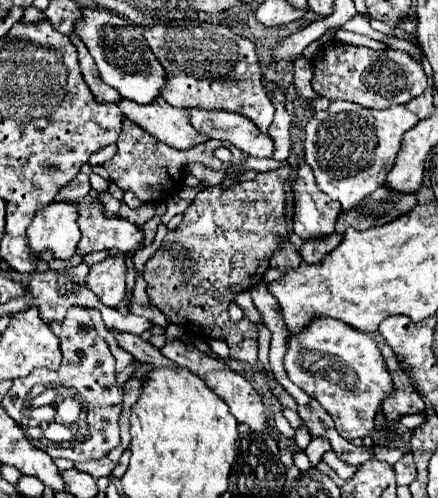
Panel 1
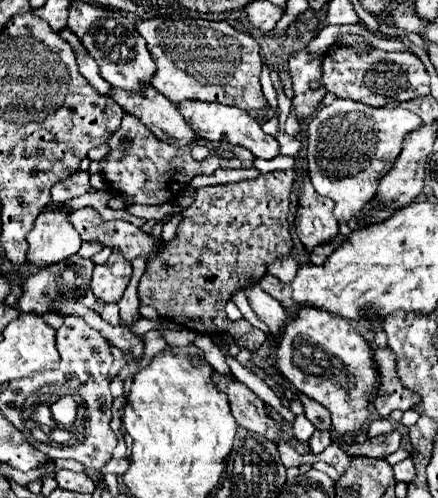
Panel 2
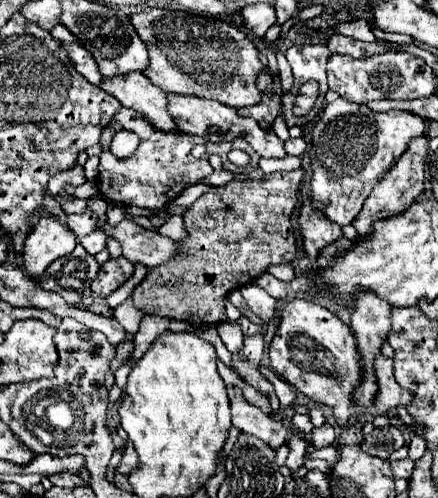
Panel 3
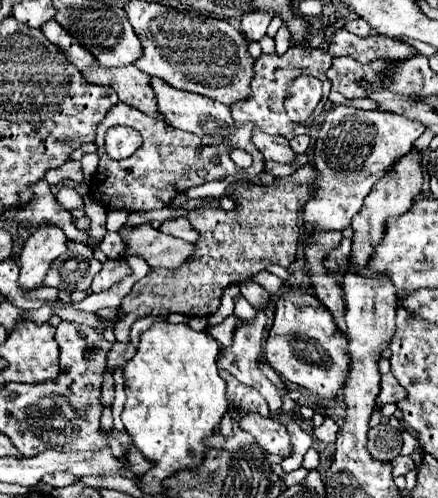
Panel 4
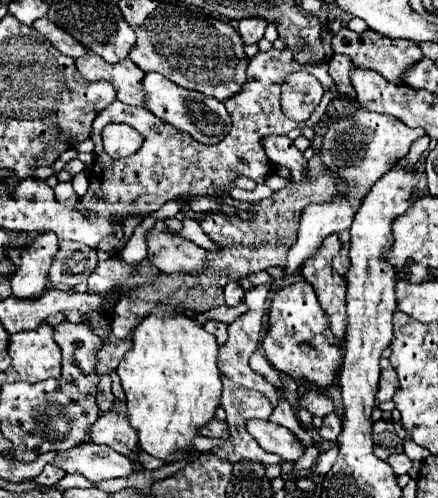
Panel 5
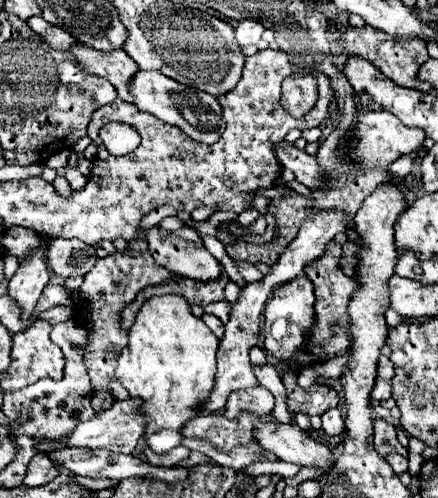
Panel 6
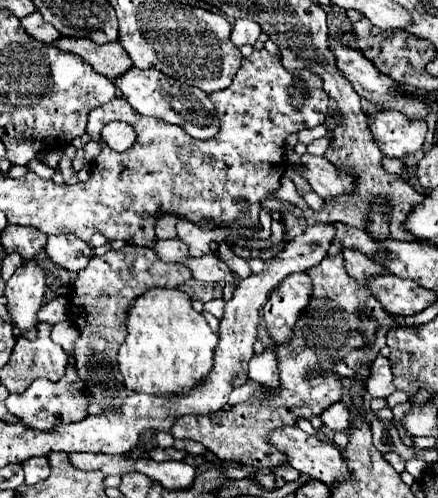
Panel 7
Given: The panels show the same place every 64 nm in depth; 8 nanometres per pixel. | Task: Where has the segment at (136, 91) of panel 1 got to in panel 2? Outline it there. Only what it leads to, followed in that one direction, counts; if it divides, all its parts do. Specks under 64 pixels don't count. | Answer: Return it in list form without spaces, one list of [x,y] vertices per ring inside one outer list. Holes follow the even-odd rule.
[[[72,2],[68,28],[82,40],[90,56],[98,62],[100,76],[110,86],[144,94],[144,86],[148,86],[152,82],[152,76],[156,74],[156,64],[146,48],[146,40],[136,30],[134,14],[92,6],[86,2]]]

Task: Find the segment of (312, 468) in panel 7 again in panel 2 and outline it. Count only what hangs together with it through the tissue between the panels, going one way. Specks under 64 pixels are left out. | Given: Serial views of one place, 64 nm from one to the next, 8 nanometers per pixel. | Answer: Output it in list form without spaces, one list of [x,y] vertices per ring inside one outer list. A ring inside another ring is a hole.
[[[220,372],[212,374],[212,380],[216,380],[220,392],[228,396],[232,416],[236,418],[238,426],[276,442],[280,434],[280,424],[268,416],[264,402],[258,396],[254,396],[254,392],[246,384],[236,380],[232,374],[220,374]]]

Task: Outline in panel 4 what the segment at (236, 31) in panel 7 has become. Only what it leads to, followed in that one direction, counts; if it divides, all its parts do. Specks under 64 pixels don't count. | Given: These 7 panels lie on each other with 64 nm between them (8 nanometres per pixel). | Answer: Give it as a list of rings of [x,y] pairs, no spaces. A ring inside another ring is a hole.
[[[256,10],[256,12],[246,12],[242,14],[242,32],[248,40],[260,40],[262,36],[266,36],[266,28],[272,20],[272,14],[264,12],[264,10]]]

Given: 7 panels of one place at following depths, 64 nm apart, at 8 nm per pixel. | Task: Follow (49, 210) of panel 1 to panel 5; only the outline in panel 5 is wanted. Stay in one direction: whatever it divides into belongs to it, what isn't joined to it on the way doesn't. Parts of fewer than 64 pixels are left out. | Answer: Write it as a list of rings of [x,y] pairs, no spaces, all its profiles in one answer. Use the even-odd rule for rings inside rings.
[[[44,232],[32,238],[28,248],[22,250],[18,272],[10,280],[12,294],[22,300],[38,296],[46,288],[48,268],[56,252],[58,252],[58,236],[54,232]]]

